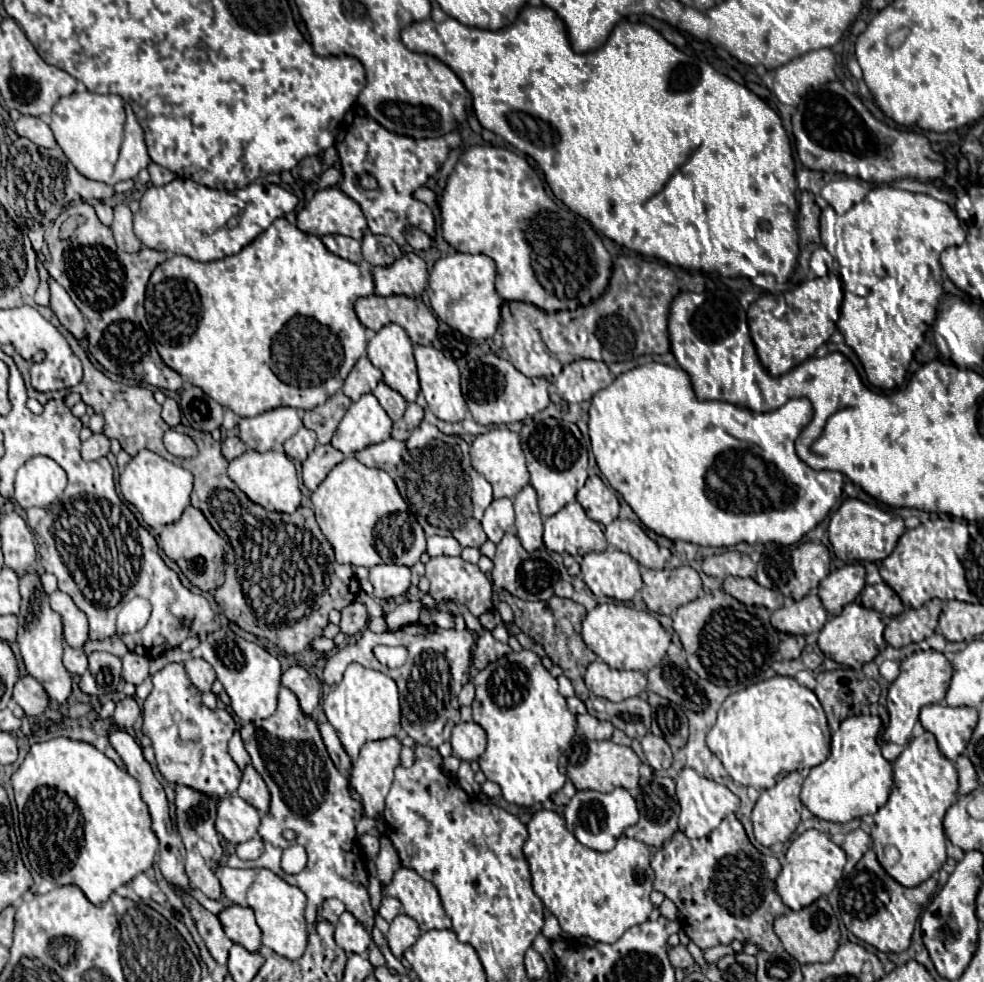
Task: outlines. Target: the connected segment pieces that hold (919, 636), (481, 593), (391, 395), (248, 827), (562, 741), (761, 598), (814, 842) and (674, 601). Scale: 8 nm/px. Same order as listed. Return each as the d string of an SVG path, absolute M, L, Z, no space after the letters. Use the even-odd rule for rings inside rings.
M931 599L919 609L905 609L891 617L884 630L885 641L891 647L903 647L927 639L935 633L941 605L943 603L939 599Z
M433 557L427 563L427 579L431 583L429 593L435 599L455 599L467 605L475 615L487 611L491 581L477 565L471 565L461 557Z
M379 381L379 385L375 387L373 395L375 395L377 401L381 403L381 407L387 411L387 415L391 417L391 421L397 421L397 419L403 417L405 407L407 407L407 401L405 401L397 391L393 391L393 389L387 387L383 381Z
M229 795L217 805L215 829L233 845L255 839L259 821L259 811L239 795Z
M511 651L509 655L489 663L481 669L473 679L475 685L475 701L473 701L473 723L481 725L487 733L487 751L479 757L481 771L485 777L501 787L503 799L521 807L531 807L533 803L545 803L551 799L555 791L559 791L565 783L565 775L559 773L557 759L571 743L575 735L575 715L569 713L565 697L557 689L557 679L543 667L541 657L533 651Z
M733 577L727 581L727 591L739 599L745 605L765 605L769 611L779 607L779 599L777 593L773 593L771 589L761 587L757 581L753 579L741 579L741 577Z
M809 829L801 835L795 831L791 837L791 845L785 853L782 870L775 882L777 893L789 909L799 911L801 907L811 905L815 899L829 895L837 885L837 881L841 879L843 867L845 867L843 849L837 847L825 833Z
M693 567L677 569L641 569L643 575L643 601L649 611L657 615L669 615L677 607L697 599L701 589L701 577Z

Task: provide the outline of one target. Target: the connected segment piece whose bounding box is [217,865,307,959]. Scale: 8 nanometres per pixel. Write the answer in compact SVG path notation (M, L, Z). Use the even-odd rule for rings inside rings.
M221 865L217 869L217 879L223 887L225 897L241 907L253 909L257 925L263 931L263 945L273 949L277 955L287 959L299 959L307 945L307 927L305 927L305 895L299 887L287 885L283 879L273 875L269 869L233 869Z

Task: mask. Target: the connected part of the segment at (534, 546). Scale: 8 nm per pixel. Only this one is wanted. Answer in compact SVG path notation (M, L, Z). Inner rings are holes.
M525 485L515 497L515 529L523 547L533 553L543 547L543 521L537 507L537 493Z

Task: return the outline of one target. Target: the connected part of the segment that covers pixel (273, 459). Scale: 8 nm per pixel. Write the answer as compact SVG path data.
M247 451L229 463L229 477L253 503L265 507L267 511L291 515L293 511L297 511L297 507L301 503L301 491L299 491L299 483L297 483L295 465L291 463L291 459L287 459L285 453Z

